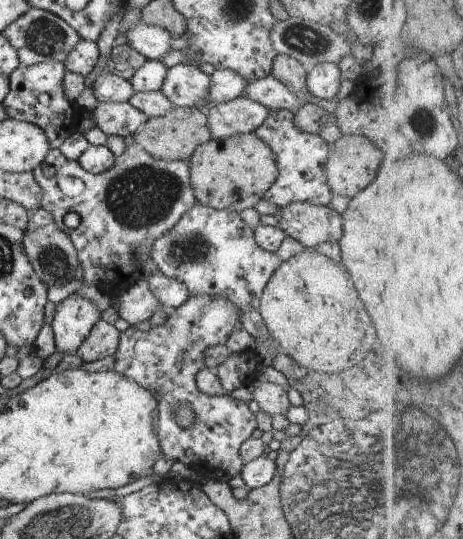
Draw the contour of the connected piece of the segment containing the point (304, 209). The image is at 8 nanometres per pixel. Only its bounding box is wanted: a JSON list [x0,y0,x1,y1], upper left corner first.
[277,202,343,250]

